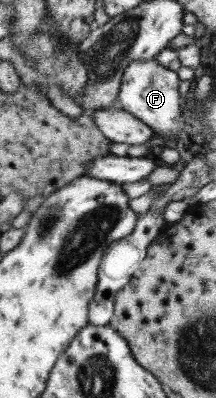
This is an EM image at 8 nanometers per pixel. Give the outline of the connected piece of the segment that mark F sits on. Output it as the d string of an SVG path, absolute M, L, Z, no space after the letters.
M155 59L147 61L129 61L121 73L119 93L116 104L120 110L135 116L139 121L151 127L152 131L165 141L176 141L181 135L182 95L177 92L179 78L176 72L167 69Z

